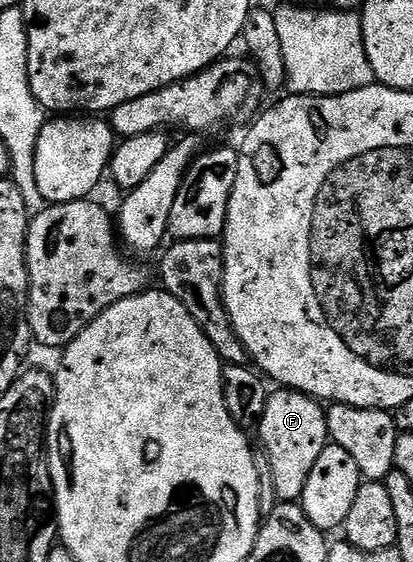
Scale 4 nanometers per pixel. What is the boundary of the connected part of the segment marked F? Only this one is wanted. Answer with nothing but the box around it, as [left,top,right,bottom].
[257,390,327,502]

